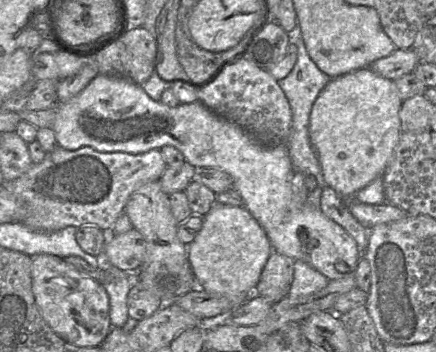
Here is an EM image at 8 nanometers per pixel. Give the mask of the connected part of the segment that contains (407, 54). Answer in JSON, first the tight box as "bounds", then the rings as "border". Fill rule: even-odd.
{"bounds":[370,49,420,80],"border":[[[396,49],[390,55],[374,61],[370,68],[380,76],[396,80],[413,72],[420,60],[413,49]]]}

